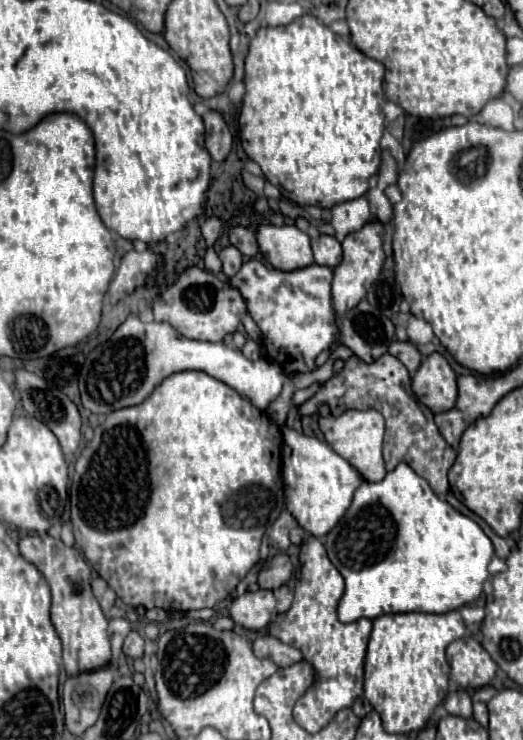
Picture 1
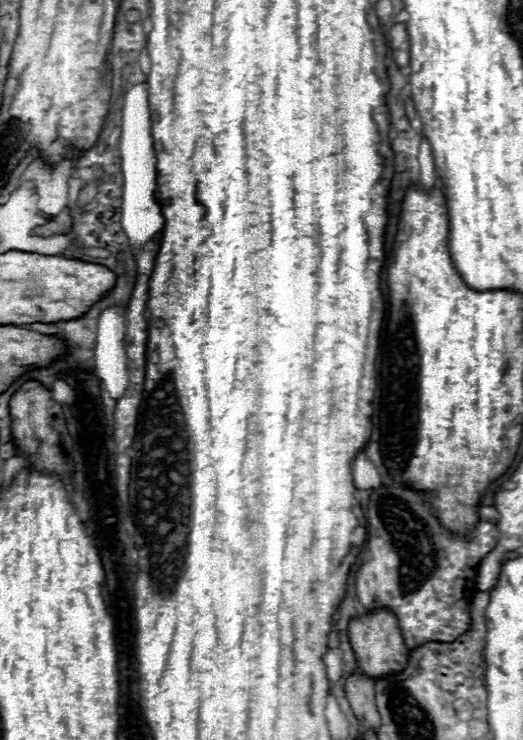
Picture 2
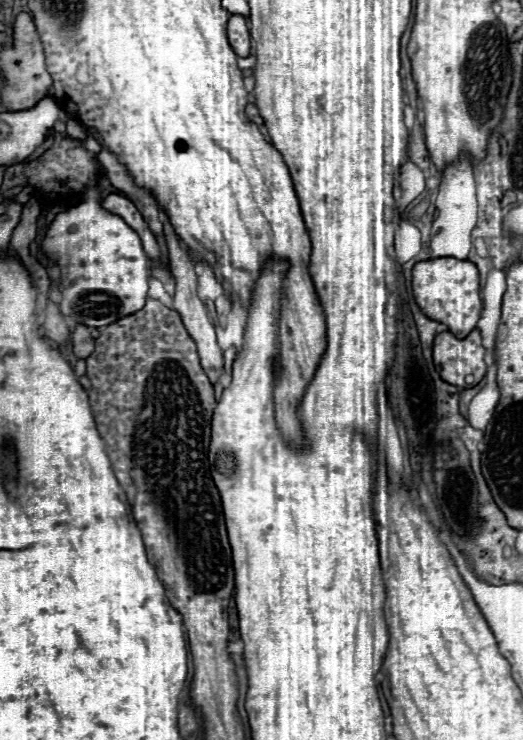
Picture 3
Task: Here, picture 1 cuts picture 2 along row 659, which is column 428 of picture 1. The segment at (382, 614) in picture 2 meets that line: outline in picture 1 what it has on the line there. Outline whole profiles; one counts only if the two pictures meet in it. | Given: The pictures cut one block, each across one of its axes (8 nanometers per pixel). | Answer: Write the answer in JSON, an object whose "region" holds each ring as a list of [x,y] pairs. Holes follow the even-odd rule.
{"region":[[[430,354],[412,376],[414,396],[434,414],[450,410],[456,402],[456,374],[442,354]]]}

